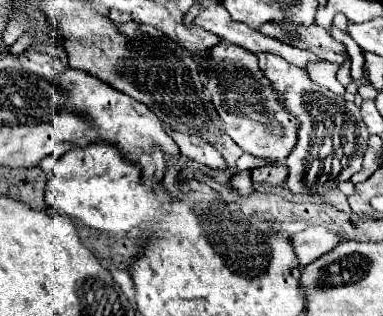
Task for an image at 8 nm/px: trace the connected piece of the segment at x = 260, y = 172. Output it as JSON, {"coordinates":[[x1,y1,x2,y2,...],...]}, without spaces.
{"coordinates":[[265,165,259,169,253,169,251,179,257,185,269,185,269,187,277,187,287,179,287,169,283,165]]}

